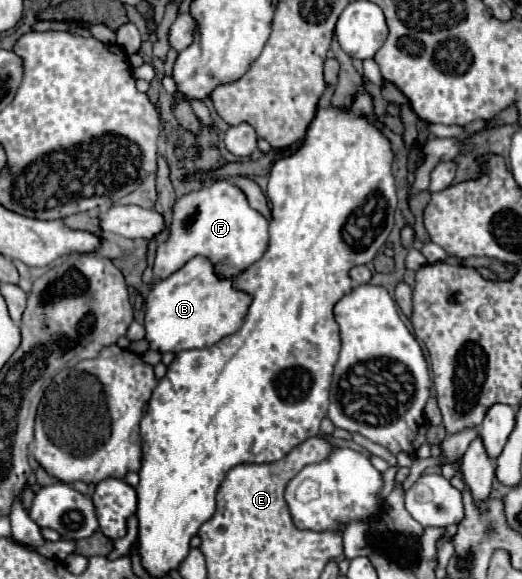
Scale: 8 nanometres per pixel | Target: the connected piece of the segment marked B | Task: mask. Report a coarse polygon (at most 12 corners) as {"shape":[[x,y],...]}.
{"shape":[[191,259],[145,301],[153,351],[235,333],[247,295]]}

